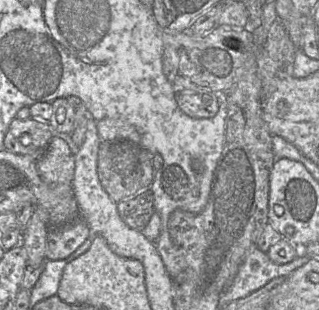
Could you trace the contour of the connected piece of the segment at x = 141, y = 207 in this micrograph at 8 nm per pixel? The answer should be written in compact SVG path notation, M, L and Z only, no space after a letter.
M150 189L123 199L117 203L121 219L131 228L142 231L155 212L153 194Z

